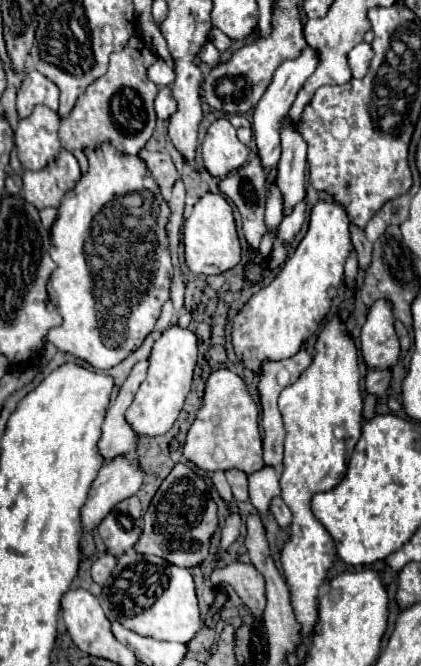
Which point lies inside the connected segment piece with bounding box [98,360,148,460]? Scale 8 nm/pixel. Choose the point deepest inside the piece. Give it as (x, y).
(117, 438)

